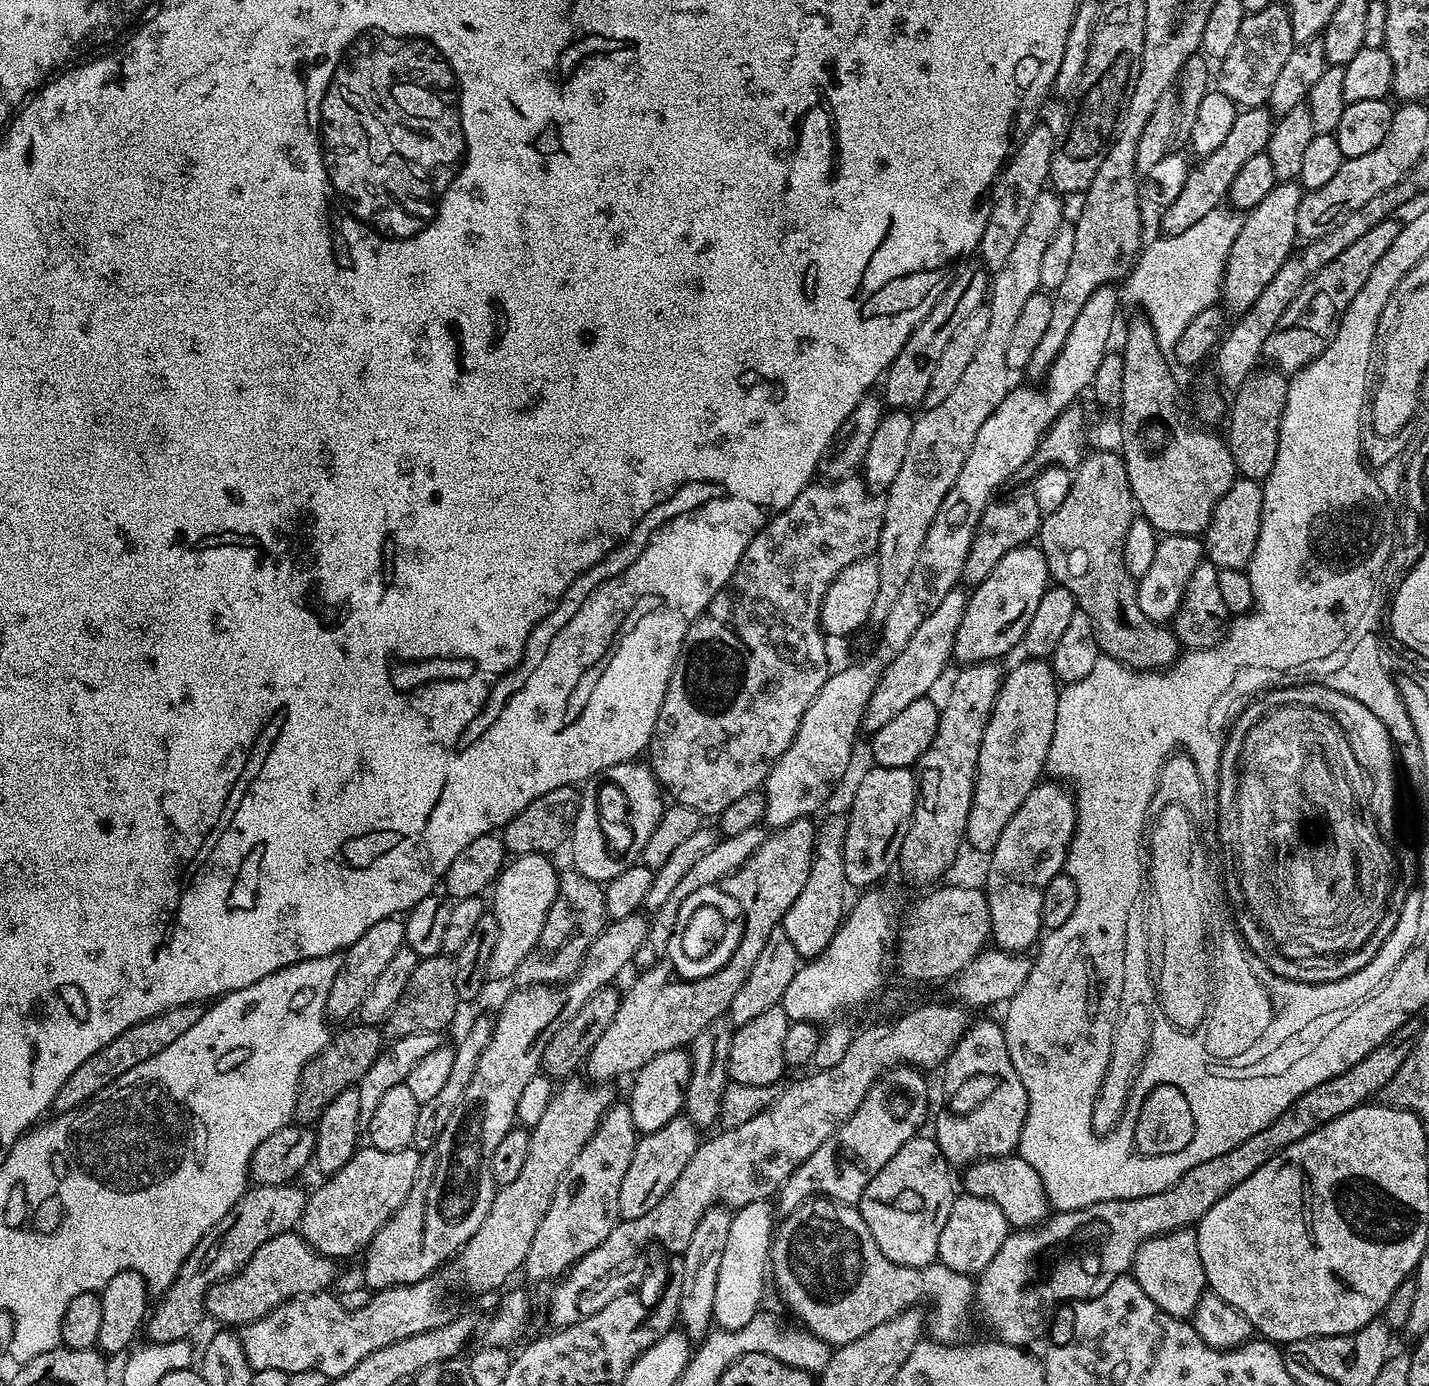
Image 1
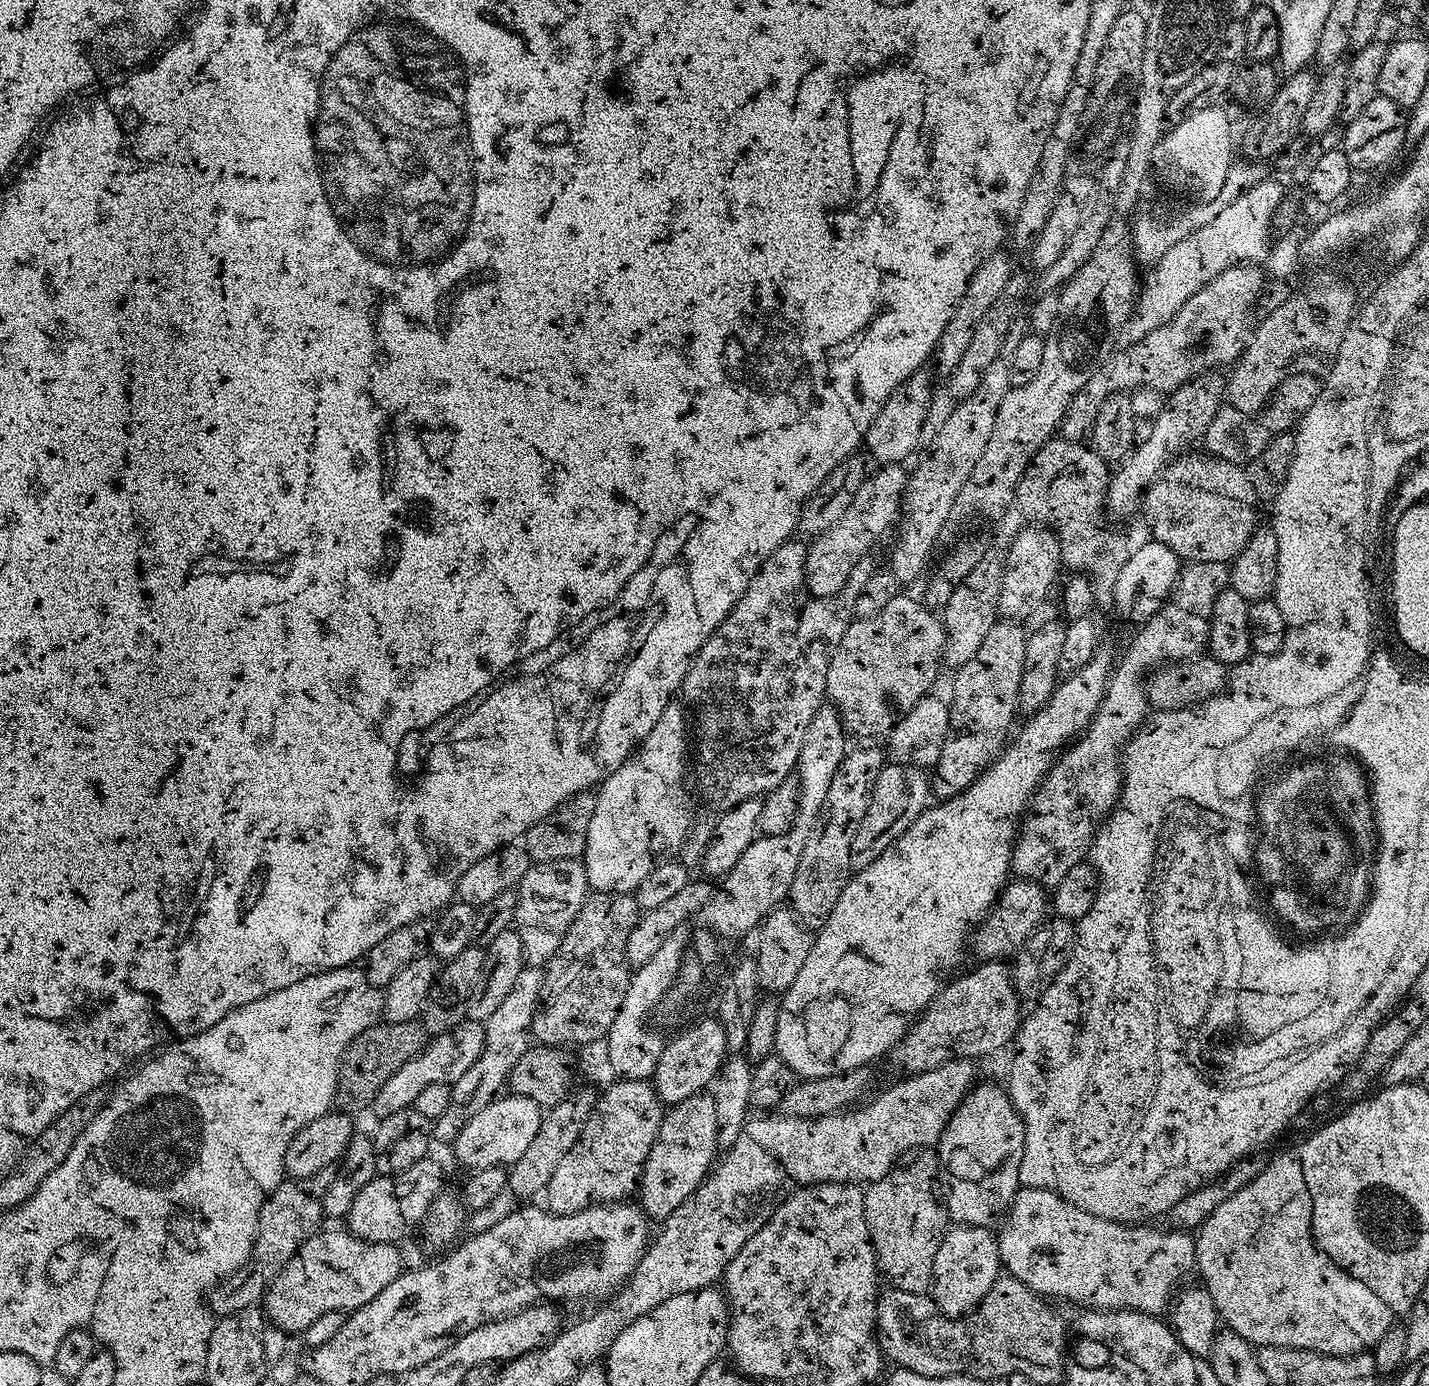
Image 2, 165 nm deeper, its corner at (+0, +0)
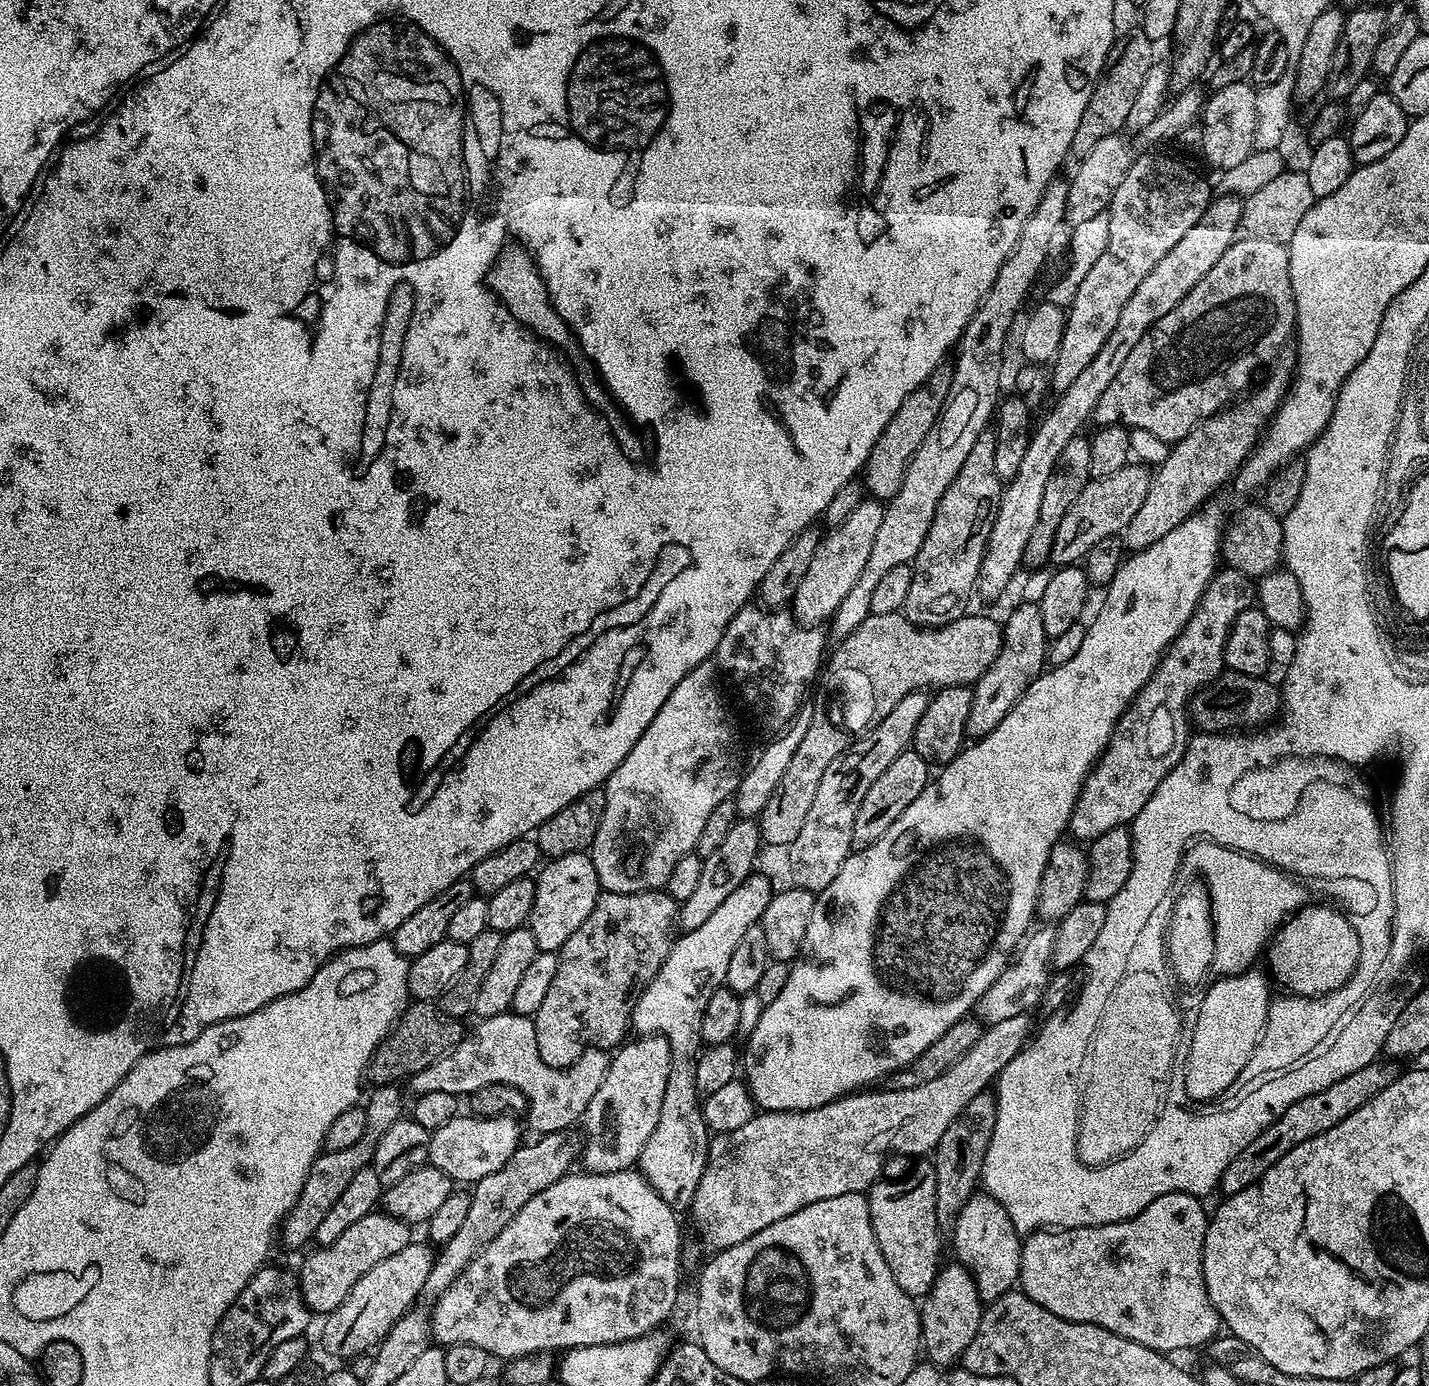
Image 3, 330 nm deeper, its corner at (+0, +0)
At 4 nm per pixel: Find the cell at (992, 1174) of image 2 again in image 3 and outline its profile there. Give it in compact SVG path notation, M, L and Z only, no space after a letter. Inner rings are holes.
M973 1194L962 1206L962 1210L956 1215L954 1226L950 1229L952 1244L956 1247L955 1259L968 1269L972 1276L972 1281L976 1284L976 1289L981 1301L991 1302L1002 1298L1002 1294L1013 1291L1017 1287L1020 1279L1020 1245L1022 1243L1021 1233L1016 1231L1014 1222L1006 1214L1006 1210L993 1196L987 1194Z

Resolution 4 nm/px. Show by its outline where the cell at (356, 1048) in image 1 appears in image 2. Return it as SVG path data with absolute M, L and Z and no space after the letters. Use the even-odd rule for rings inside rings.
M417 1021L404 1023L377 1022L358 1034L340 1057L340 1073L336 1079L335 1103L341 1109L365 1108L371 1105L378 1090L390 1075L421 1051L426 1043L423 1025Z

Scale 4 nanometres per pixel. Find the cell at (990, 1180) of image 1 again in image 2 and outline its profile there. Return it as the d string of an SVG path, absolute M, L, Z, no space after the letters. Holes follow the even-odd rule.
M1021 1187L1008 1206L1007 1212L1003 1213L1002 1221L1004 1225L998 1231L996 1245L1000 1251L1000 1263L1003 1271L1009 1276L1018 1278L1030 1290L1034 1290L1038 1295L1056 1300L1069 1300L1072 1304L1081 1304L1079 1307L1084 1310L1111 1310L1113 1308L1129 1308L1135 1312L1151 1312L1160 1314L1169 1307L1174 1293L1177 1291L1180 1279L1191 1269L1196 1262L1196 1241L1187 1231L1177 1230L1171 1226L1165 1228L1151 1228L1153 1225L1148 1222L1121 1222L1119 1220L1107 1220L1101 1216L1090 1214L1078 1206L1074 1206L1069 1200L1063 1200L1057 1192L1051 1192L1045 1188L1025 1188Z

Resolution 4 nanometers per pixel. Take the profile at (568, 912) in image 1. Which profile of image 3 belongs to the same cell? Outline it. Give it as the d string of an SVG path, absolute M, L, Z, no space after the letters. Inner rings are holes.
M666 890L631 894L601 891L586 922L582 922L560 947L558 974L554 974L554 982L550 982L546 998L542 998L542 1006L534 1013L538 1054L546 1066L571 1068L586 1050L612 1050L625 1043L627 1032L632 1028L632 1006L656 977L662 962L666 962L674 943L672 931L675 933L677 928L678 901Z

